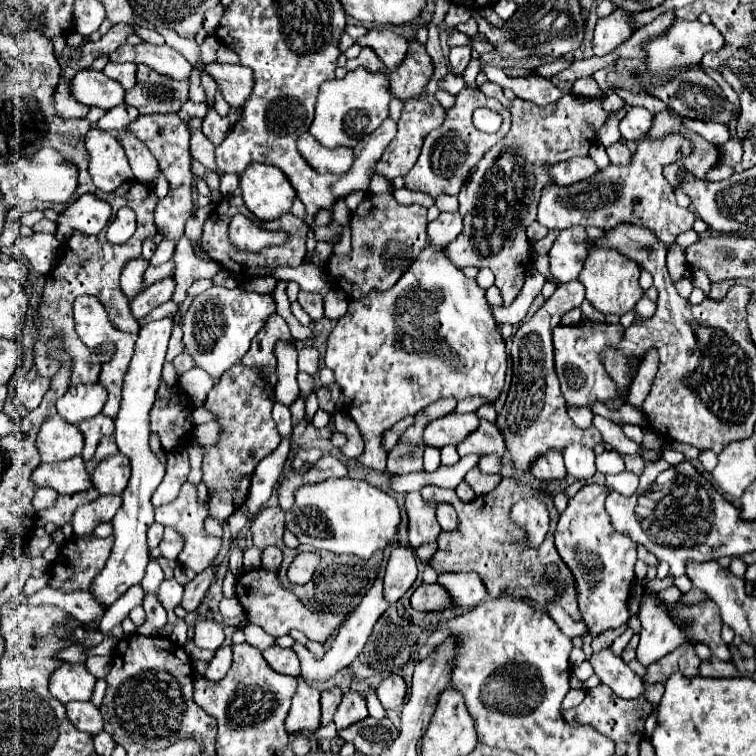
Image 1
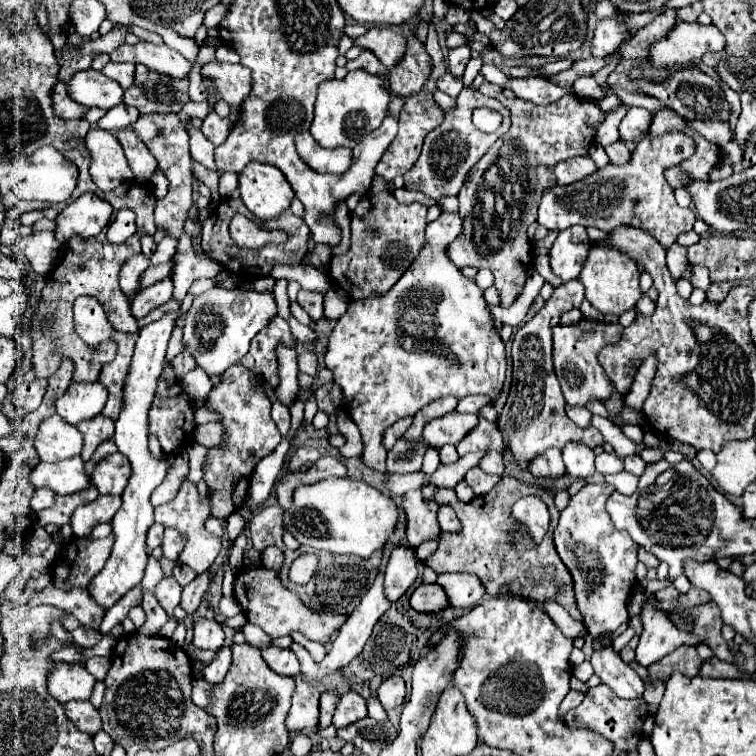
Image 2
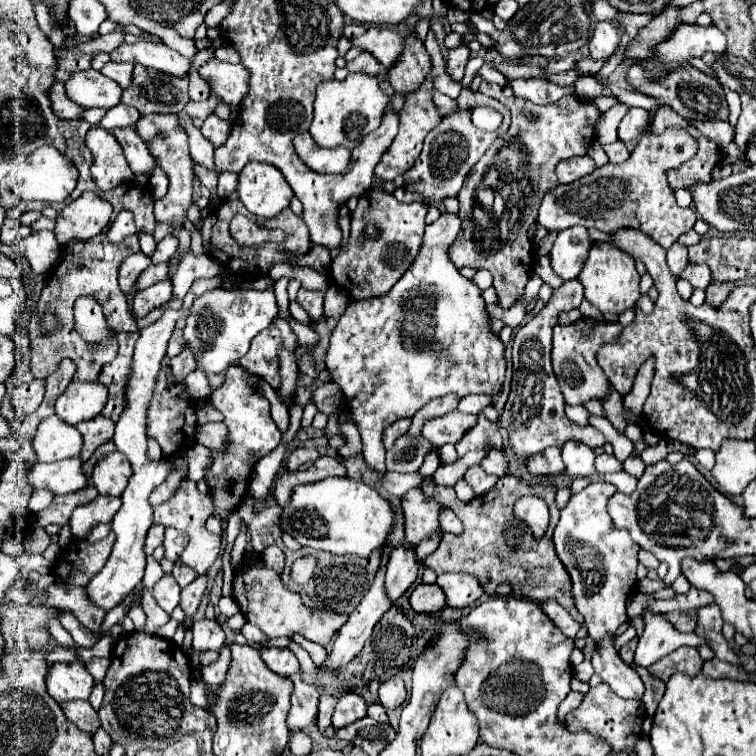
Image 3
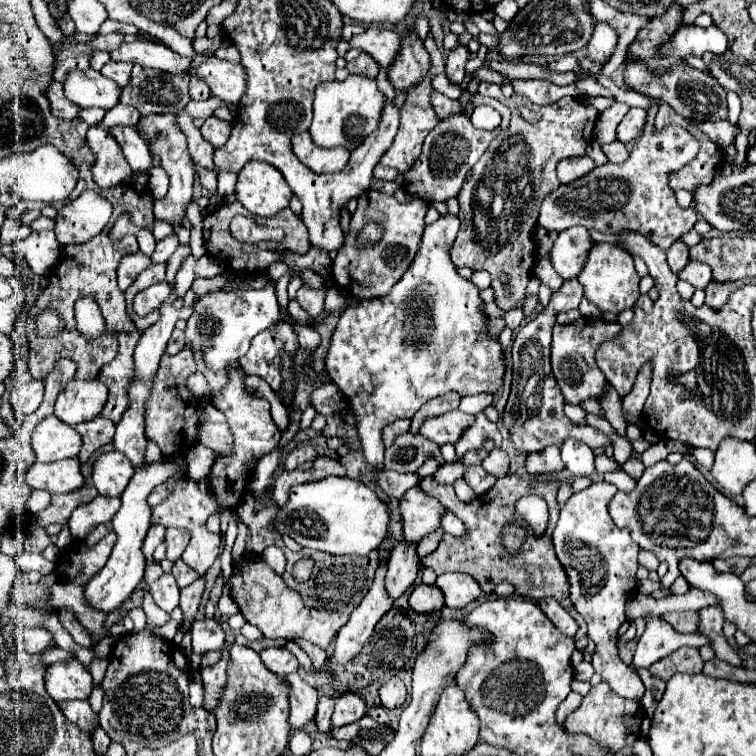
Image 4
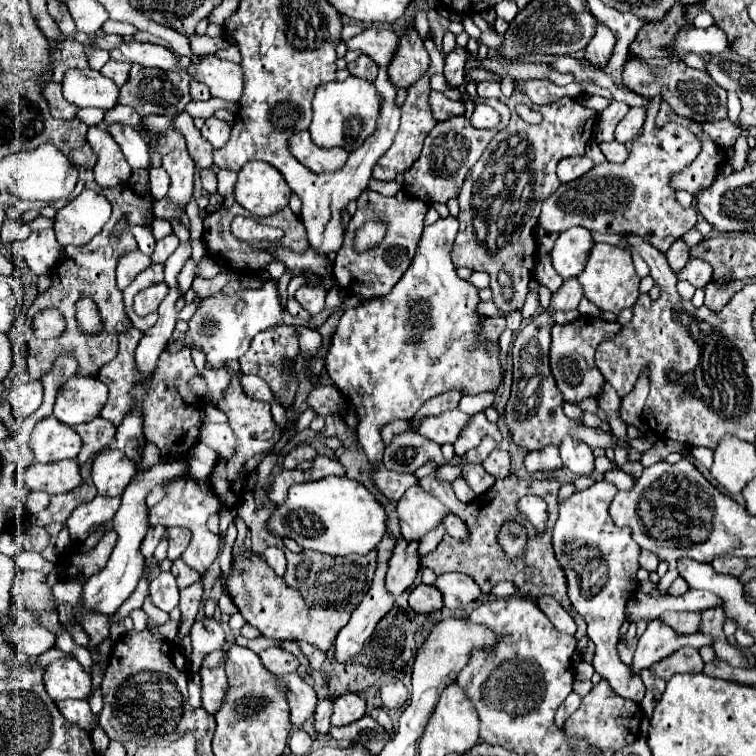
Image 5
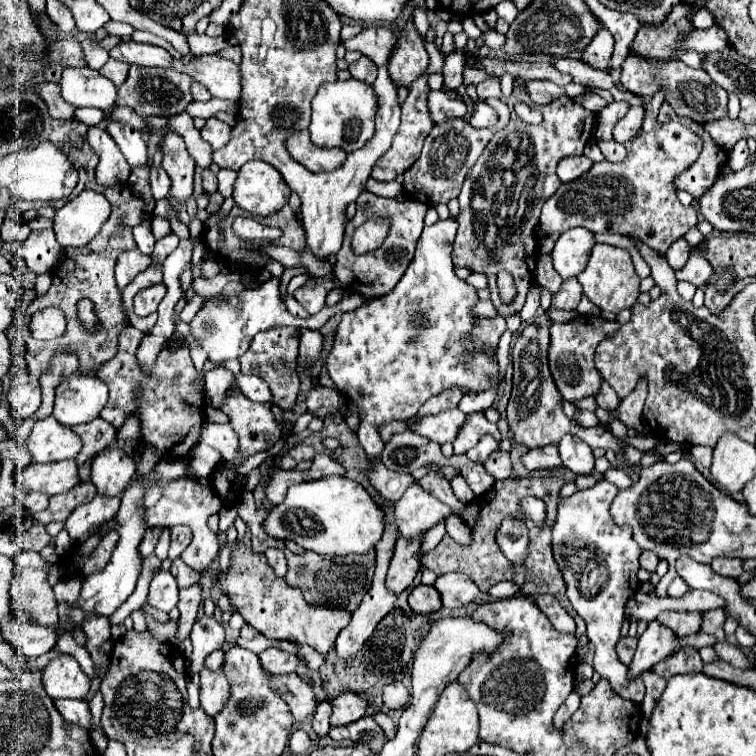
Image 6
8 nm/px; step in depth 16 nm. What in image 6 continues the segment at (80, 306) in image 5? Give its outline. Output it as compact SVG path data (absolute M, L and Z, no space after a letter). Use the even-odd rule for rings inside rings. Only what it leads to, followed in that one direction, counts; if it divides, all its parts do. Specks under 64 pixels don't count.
M80 300L80 304L78 304L78 320L84 322L84 328L88 328L88 330L98 328L98 318L96 318L96 312L94 312L90 300Z

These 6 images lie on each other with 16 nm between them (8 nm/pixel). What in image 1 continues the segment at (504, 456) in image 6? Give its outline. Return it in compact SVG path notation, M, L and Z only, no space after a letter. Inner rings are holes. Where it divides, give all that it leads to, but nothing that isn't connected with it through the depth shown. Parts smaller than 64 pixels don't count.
M482 456L476 464L482 474L498 474L500 472L500 456Z

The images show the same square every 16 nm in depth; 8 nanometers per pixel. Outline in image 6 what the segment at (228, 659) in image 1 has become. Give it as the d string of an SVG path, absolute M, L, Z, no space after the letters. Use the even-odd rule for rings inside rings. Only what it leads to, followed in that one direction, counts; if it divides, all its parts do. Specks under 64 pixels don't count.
M222 666L220 670L204 668L200 672L200 708L208 716L216 716L222 710L222 706L228 700L228 692L230 692L230 686Z

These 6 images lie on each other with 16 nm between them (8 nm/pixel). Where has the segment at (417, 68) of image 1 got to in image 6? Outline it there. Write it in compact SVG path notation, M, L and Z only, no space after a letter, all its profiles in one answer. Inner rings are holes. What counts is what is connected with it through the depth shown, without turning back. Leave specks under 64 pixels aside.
M408 22L398 38L398 46L388 62L388 74L392 82L400 86L410 86L414 80L418 80L428 68L428 52L424 48L424 40L414 28L412 22Z

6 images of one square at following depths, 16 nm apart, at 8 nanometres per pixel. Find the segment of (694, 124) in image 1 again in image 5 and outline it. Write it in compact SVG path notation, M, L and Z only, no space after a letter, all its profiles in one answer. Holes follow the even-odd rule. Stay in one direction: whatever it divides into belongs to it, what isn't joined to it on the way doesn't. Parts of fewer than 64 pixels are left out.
M728 118L726 120L718 120L718 122L702 122L700 124L702 132L706 132L720 148L728 148L736 142L736 138L740 136L742 128L740 124L732 124Z

